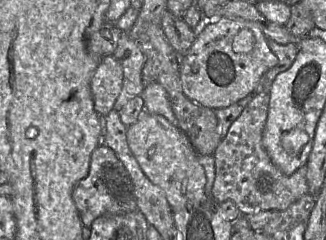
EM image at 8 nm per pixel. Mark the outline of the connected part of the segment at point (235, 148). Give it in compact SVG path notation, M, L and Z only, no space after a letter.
M255 94L232 123L213 154L215 180L211 191L212 197L218 203L227 200L234 202L243 217L264 210L286 210L302 196L309 194L307 166L304 165L287 176L274 165L263 147L262 135L269 103L270 94Z

